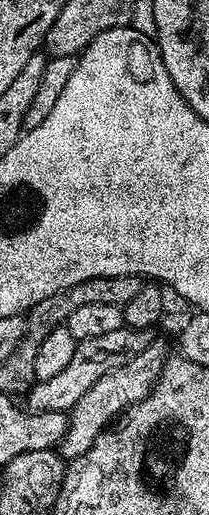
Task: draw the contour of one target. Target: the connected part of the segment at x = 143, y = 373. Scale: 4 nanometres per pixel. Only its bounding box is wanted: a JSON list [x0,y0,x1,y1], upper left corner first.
[59,339,170,459]

